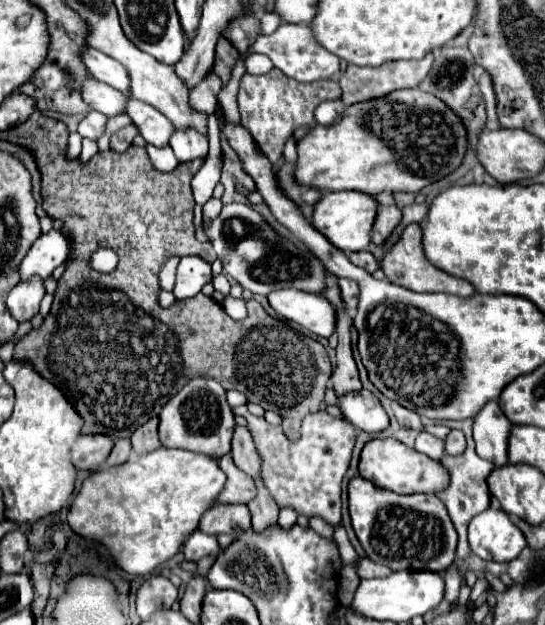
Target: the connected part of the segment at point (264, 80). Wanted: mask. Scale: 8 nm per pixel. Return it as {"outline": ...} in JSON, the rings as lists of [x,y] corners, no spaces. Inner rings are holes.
{"outline":[[[272,69],[266,75],[244,73],[238,89],[238,109],[242,117],[242,127],[252,135],[258,149],[270,159],[276,161],[282,155],[286,139],[302,125],[314,125],[314,109],[322,101],[340,99],[340,85],[332,79],[322,79],[314,83],[300,83],[286,77],[282,71]]]}

